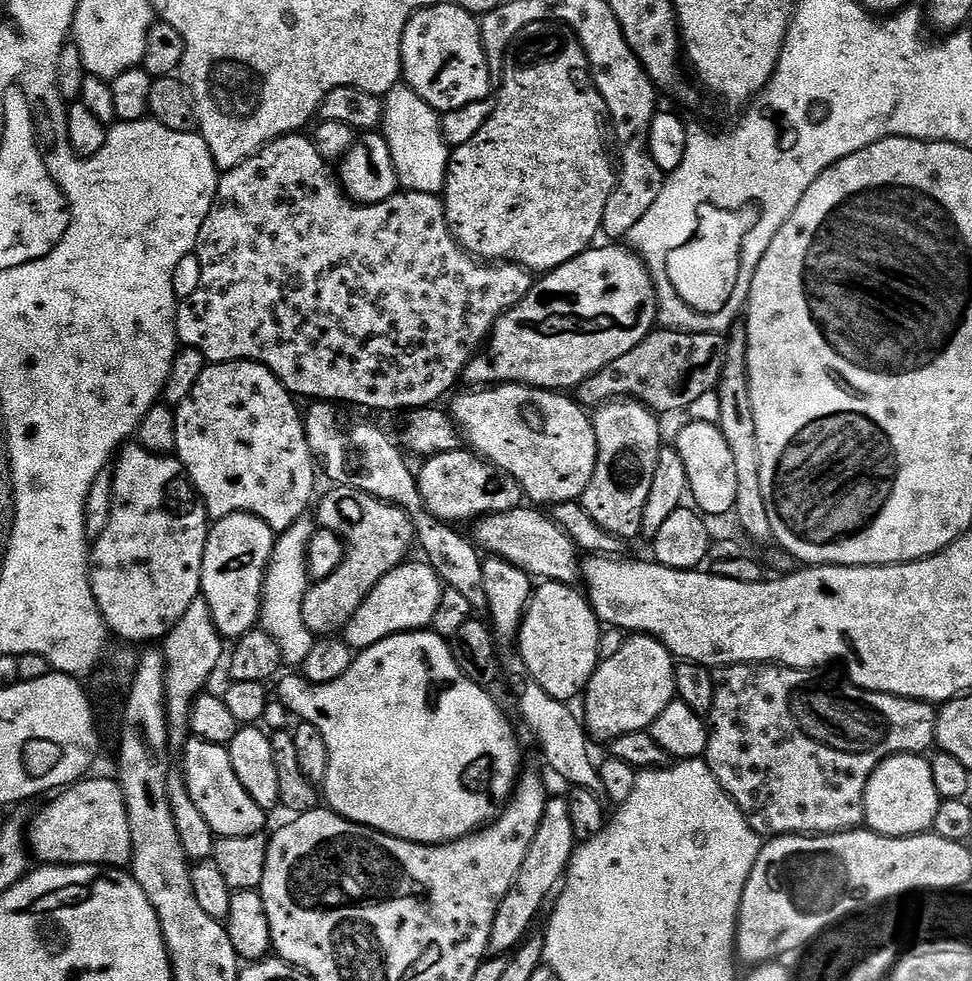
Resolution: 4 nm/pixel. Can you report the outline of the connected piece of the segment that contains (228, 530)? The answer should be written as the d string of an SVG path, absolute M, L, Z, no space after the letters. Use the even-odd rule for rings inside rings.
M235 512L215 521L209 527L200 590L203 599L207 600L213 608L213 616L222 636L239 638L253 631L261 623L266 599L266 581L269 579L273 565L277 541L277 533L272 531L270 525L262 518L252 516L248 512Z

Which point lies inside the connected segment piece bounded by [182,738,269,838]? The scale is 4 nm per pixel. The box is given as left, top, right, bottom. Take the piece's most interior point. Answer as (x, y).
(232, 811)

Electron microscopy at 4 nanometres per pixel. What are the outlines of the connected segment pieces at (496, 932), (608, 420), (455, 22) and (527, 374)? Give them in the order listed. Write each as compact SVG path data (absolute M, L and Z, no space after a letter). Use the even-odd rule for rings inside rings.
M553 814L545 815L544 820L540 823L540 829L537 830L536 836L532 839L532 849L528 852L526 862L520 871L520 877L516 879L516 885L512 888L511 895L504 900L498 910L496 921L492 927L492 943L490 948L493 953L504 954L500 952L508 952L515 944L523 942L524 935L531 930L532 923L536 920L536 915L543 910L544 903L548 900L548 895L550 895L559 884L561 887L562 881L567 877L568 868L572 865L572 856L575 855L578 849L578 829L574 824L574 818L571 814L564 814L564 816L552 815Z
M613 402L605 404L594 416L596 443L598 445L598 459L596 469L592 475L590 486L582 497L584 509L607 532L628 542L644 530L644 511L646 502L650 498L650 489L654 486L654 474L658 470L658 462L662 451L660 444L660 424L657 413L653 409L639 402Z
M437 2L434 6L416 11L406 26L402 36L402 76L408 87L413 88L435 112L443 114L462 110L462 106L470 106L470 102L482 102L493 95L492 68L488 65L487 55L481 21L455 2Z
M599 246L588 249L573 258L570 262L564 263L562 267L555 268L552 272L541 275L535 283L532 293L525 300L520 302L518 306L511 308L505 316L501 316L497 320L495 326L486 341L486 352L488 348L488 356L485 354L477 354L472 357L472 361L468 363L464 369L463 379L469 380L472 386L495 386L497 384L531 384L533 388L547 388L549 390L575 390L580 384L586 382L588 378L601 372L603 368L610 366L618 358L622 358L624 354L630 354L636 349L641 342L649 335L655 327L657 321L657 313L659 311L660 298L656 291L656 285L651 272L645 267L644 261L640 259L630 248L620 246Z

